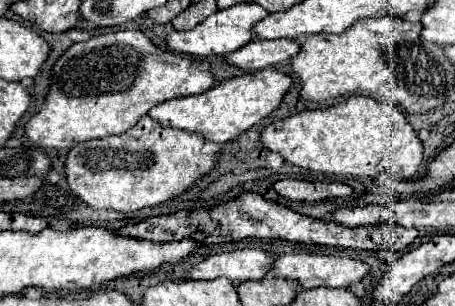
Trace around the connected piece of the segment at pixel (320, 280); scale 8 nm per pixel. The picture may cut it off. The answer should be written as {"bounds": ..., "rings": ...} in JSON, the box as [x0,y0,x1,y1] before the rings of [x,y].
{"bounds":[272,254,370,288],"rings":[[[284,254],[278,256],[272,268],[274,276],[298,280],[302,288],[348,288],[370,272],[366,262],[340,256],[318,254]]]}

